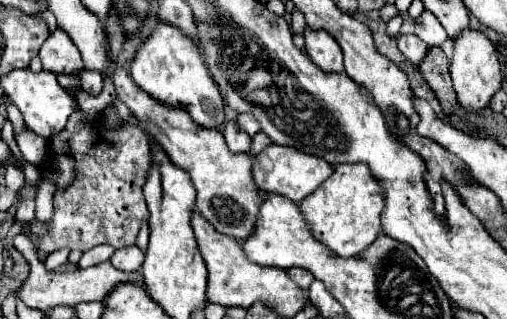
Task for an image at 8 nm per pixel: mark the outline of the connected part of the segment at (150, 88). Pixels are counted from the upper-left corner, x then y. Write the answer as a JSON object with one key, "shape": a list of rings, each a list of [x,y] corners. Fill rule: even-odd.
{"shape":[[[157,22],[151,36],[139,44],[129,72],[141,90],[163,104],[185,108],[197,124],[205,128],[219,128],[223,124],[223,98],[203,64],[199,46],[191,44],[191,40],[171,28],[171,24]]]}

